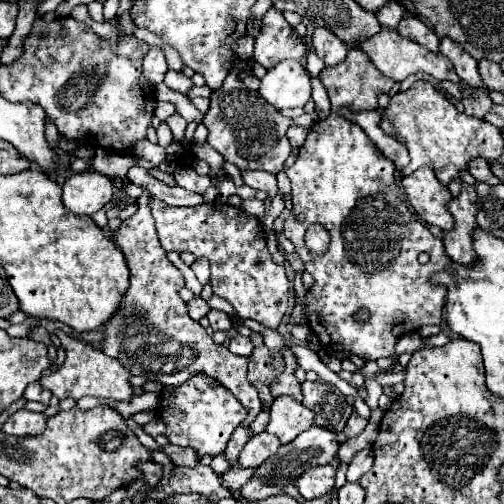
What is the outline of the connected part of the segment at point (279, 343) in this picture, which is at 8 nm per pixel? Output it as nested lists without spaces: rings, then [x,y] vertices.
[[[265,330],[263,332],[263,340],[265,340],[265,346],[269,348],[269,350],[281,350],[287,342],[283,340],[283,336],[279,334],[279,332],[275,332],[275,330]]]

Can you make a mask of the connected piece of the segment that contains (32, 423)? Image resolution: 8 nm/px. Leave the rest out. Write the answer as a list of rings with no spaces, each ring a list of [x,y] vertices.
[[[17,410],[13,416],[9,416],[9,420],[3,424],[1,430],[13,436],[39,436],[45,430],[45,420],[47,418],[43,414]]]

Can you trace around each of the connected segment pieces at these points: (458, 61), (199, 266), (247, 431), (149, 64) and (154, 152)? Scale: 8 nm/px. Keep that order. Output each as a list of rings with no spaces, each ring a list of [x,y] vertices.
[[[443,38],[441,40],[441,54],[445,54],[453,62],[453,66],[463,82],[467,82],[469,86],[475,86],[475,88],[483,86],[481,76],[477,72],[477,62],[467,52],[463,52],[463,48],[459,48],[459,44],[455,44],[449,38]]]
[[[197,258],[195,264],[191,266],[191,270],[195,272],[195,276],[197,276],[197,280],[199,280],[201,284],[209,284],[209,264],[207,264],[207,260]]]
[[[239,426],[239,428],[235,428],[235,432],[233,432],[233,436],[231,436],[231,440],[229,440],[227,448],[225,448],[225,456],[227,456],[229,464],[237,462],[237,456],[239,456],[239,452],[241,452],[241,448],[247,444],[247,440],[251,438],[251,432],[253,432],[253,430],[251,430],[249,426]]]
[[[151,48],[147,52],[147,56],[143,58],[143,76],[147,78],[147,82],[151,82],[153,86],[159,86],[163,82],[167,74],[167,62],[165,62],[165,56],[159,48]]]
[[[148,139],[138,142],[131,154],[147,160],[155,166],[158,166],[167,159],[165,148],[159,144],[152,144]]]

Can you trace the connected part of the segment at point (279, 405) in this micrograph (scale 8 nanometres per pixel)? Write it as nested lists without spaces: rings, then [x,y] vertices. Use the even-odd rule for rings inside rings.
[[[279,396],[271,404],[271,418],[267,424],[267,432],[275,434],[281,444],[289,444],[295,440],[303,430],[311,428],[313,412],[305,408],[301,402],[289,396]]]

